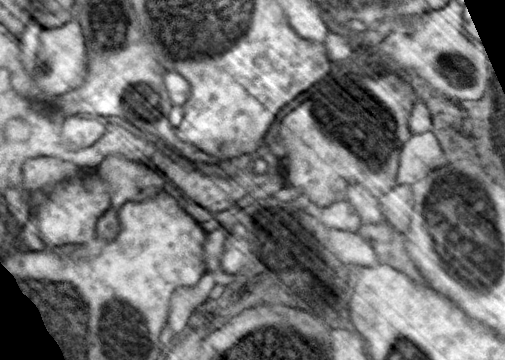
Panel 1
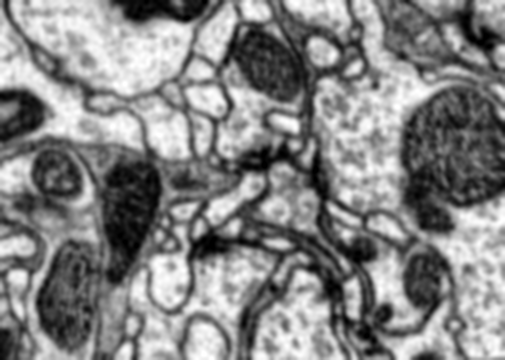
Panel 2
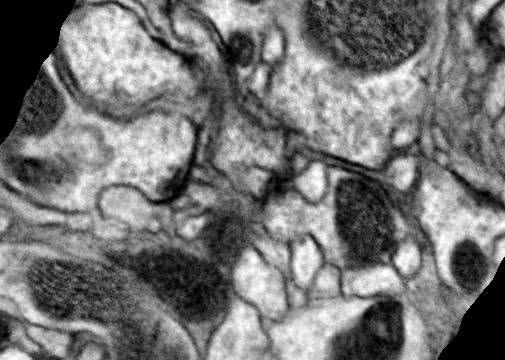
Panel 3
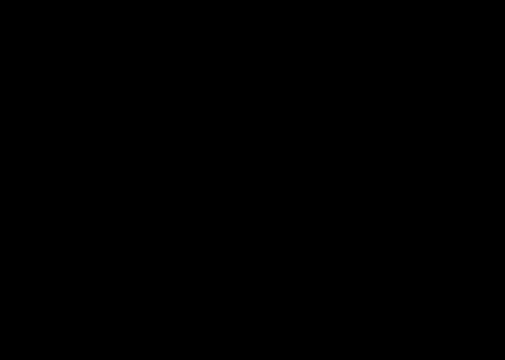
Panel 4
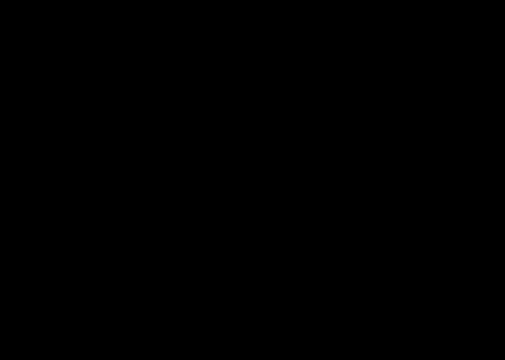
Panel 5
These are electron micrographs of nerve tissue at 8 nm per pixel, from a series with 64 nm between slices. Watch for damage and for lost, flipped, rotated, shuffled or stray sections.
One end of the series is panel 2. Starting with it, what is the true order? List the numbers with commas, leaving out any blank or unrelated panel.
2, 3, 1

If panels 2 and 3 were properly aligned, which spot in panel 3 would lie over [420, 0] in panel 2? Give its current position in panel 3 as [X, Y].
[489, 110]

